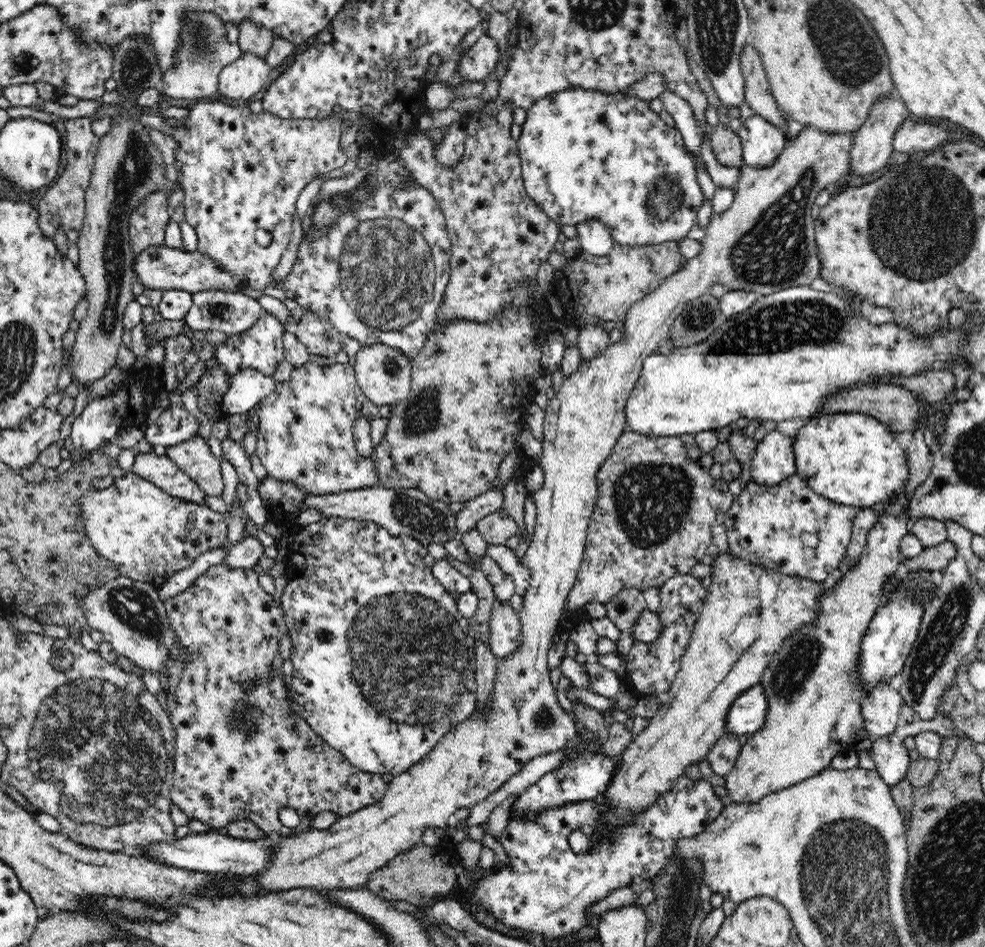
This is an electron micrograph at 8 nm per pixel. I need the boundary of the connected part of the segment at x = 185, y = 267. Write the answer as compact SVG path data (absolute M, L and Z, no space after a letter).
M163 244L151 246L135 255L132 275L134 281L139 281L145 289L161 292L174 290L196 294L208 290L221 290L236 293L237 287L240 287L236 285L236 279L216 269L216 263L212 263L207 256L198 254L197 251L188 253L182 249L165 247Z

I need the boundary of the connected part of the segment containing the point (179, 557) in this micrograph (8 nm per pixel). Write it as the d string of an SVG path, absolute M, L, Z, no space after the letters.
M132 472L116 479L109 488L88 492L80 500L80 509L86 525L86 535L90 537L96 551L116 565L121 576L151 584L156 589L177 572L182 572L194 564L204 552L230 546L226 513L214 511L204 503L172 496Z

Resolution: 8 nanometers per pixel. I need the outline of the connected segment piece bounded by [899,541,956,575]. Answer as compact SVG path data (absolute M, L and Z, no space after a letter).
M950 541L939 546L925 548L918 556L908 558L902 556L899 566L904 572L934 572L937 575L944 571L944 568L955 559L956 547Z

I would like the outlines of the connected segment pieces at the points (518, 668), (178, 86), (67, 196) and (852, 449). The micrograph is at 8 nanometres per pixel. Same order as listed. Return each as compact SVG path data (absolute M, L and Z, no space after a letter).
M803 125L802 130L797 132L794 135L794 138L789 139L789 141L785 144L785 147L782 150L782 154L780 154L778 160L776 160L772 166L768 166L768 168L752 168L751 166L749 167L743 164L743 166L740 167L740 180L738 180L738 184L736 184L736 187L738 187L738 193L734 195L734 201L727 211L721 215L716 215L714 213L712 214L712 218L710 218L710 222L708 222L708 226L706 226L705 237L701 242L702 252L700 252L696 258L692 258L692 260L688 259L687 266L681 270L680 273L677 273L671 278L668 278L666 283L660 287L657 292L654 292L652 295L649 295L643 300L640 300L640 303L637 303L629 311L628 317L626 317L626 322L624 322L624 324L626 325L626 330L628 332L625 336L622 336L622 340L614 346L609 344L609 348L606 350L606 352L604 352L604 354L602 354L602 356L598 356L598 358L594 358L594 360L590 360L590 362L581 362L580 366L578 366L578 372L574 372L574 374L568 378L568 380L563 380L561 389L557 396L550 398L548 407L545 410L544 438L542 438L541 442L543 450L541 468L544 471L545 481L539 490L533 493L537 514L536 526L532 543L530 544L530 547L524 556L524 558L527 560L526 563L528 563L530 573L532 573L532 576L530 576L530 588L528 588L528 590L526 590L526 592L516 601L520 621L522 621L522 646L516 650L516 654L510 654L510 656L498 659L496 684L494 684L494 694L492 694L492 700L490 700L490 708L488 708L484 714L473 713L469 718L466 718L464 722L460 722L460 724L458 724L454 730L450 730L448 734L444 734L444 736L438 740L439 744L433 749L431 754L428 754L428 756L424 758L424 760L422 760L419 764L412 766L412 768L410 768L407 772L396 775L392 782L387 785L387 792L384 794L384 798L382 798L380 802L376 802L372 804L372 806L353 813L348 817L340 817L339 822L334 827L330 828L330 830L320 831L312 828L308 830L308 832L302 832L300 836L278 837L278 846L276 846L276 852L274 852L274 856L272 856L272 866L270 866L270 868L268 868L264 874L254 874L254 876L247 875L249 880L245 881L244 883L236 881L236 879L234 879L234 875L229 875L228 881L219 883L215 888L219 888L219 890L225 890L225 892L241 892L241 894L244 895L251 895L254 894L254 892L262 892L262 890L266 890L267 892L276 892L279 890L290 890L292 888L299 887L316 889L318 892L325 890L336 890L336 888L356 889L357 887L365 887L372 872L374 872L377 868L384 866L384 864L386 864L389 860L392 860L396 855L402 852L406 852L406 850L410 850L410 848L414 848L416 844L422 843L422 836L424 836L424 832L426 832L426 830L430 830L430 828L440 828L440 830L445 830L446 827L452 824L453 816L457 810L462 808L472 808L481 800L484 800L487 796L490 796L490 794L496 792L500 786L504 785L504 782L507 782L512 776L514 776L514 774L516 774L516 772L519 772L530 760L548 753L554 753L555 751L565 749L578 739L578 733L580 731L579 724L577 723L573 714L567 713L564 711L564 709L562 709L562 707L560 707L560 703L558 703L554 687L552 687L552 683L550 683L550 675L548 674L547 669L547 652L550 648L551 636L558 631L557 622L559 621L560 613L562 612L568 593L575 583L577 572L580 570L580 565L583 561L585 547L587 544L589 518L595 508L598 497L597 486L595 483L596 472L599 471L600 463L612 452L613 446L616 444L618 437L624 431L628 430L626 422L627 401L630 393L632 390L634 390L634 386L638 384L638 378L640 378L640 374L643 368L643 360L647 356L654 354L654 351L656 348L658 348L660 342L662 342L666 336L670 335L673 320L676 318L676 316L679 316L683 312L684 306L688 304L690 300L694 301L696 298L700 298L700 296L707 294L710 291L711 286L715 283L722 283L725 285L728 291L746 290L747 292L752 292L758 295L768 295L773 294L774 292L779 292L780 290L785 290L785 288L809 286L814 280L816 280L816 278L819 278L818 274L820 274L820 263L818 263L818 257L816 256L815 234L812 227L813 217L811 208L812 204L814 204L814 199L820 190L826 188L828 184L832 184L837 180L840 180L842 176L846 176L846 174L850 174L850 172L852 172L852 144L854 144L854 138L854 131L830 133L810 125Z
M188 9L181 14L181 27L177 34L177 45L173 52L172 66L163 72L164 94L172 96L175 102L208 98L216 94L220 71L238 60L242 54L239 45L230 42L226 25L214 11Z
M82 117L61 121L59 127L63 133L62 174L49 187L39 202L37 223L40 232L53 240L58 228L82 230L85 218L85 192L88 188L95 163L95 152L99 138L92 133L92 117Z
M863 413L821 414L808 419L794 438L794 451L796 451L796 474L800 475L814 492L838 504L859 509L868 508L900 494L910 480L908 454L898 443L896 433L880 420Z

